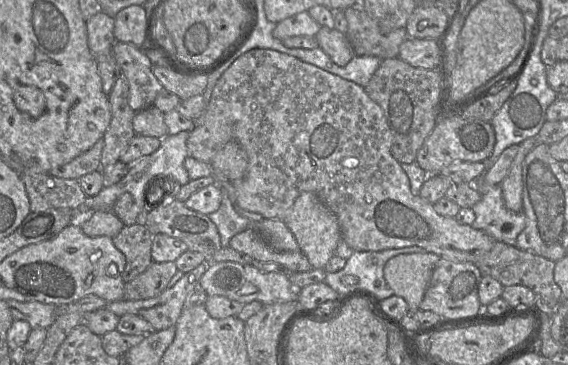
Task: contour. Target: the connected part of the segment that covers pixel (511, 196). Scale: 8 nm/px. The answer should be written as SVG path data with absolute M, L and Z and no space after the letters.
M523 141L519 144L519 150L511 164L511 167L500 184L503 201L509 210L513 212L523 211L523 181L522 181L522 165L527 154L539 142Z

